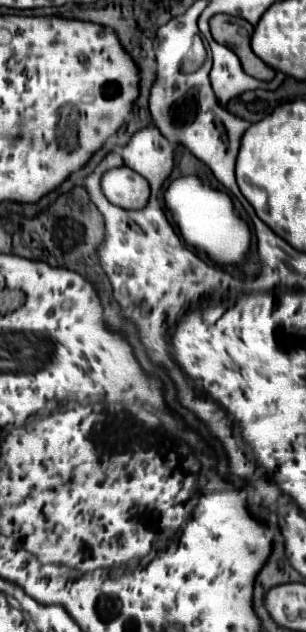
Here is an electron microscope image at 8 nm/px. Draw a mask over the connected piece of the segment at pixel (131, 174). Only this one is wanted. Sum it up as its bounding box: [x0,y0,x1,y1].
[100,166,150,210]

